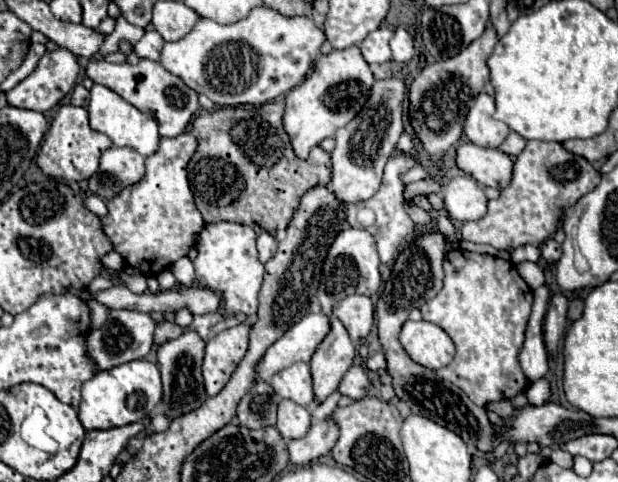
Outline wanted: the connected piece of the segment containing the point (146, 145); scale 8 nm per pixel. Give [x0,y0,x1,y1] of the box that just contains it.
[88,86,160,156]

